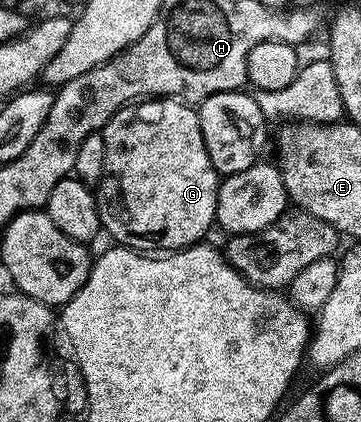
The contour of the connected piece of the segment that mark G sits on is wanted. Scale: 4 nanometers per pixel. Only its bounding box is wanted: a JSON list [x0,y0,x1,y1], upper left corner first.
[99,96,221,252]

